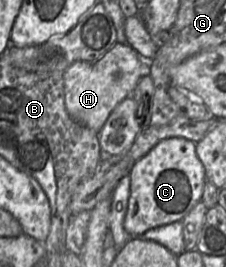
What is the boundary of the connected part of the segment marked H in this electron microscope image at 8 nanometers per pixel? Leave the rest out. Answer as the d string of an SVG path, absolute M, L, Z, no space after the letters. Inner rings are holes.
M116 43L97 61L76 61L66 69L66 110L73 120L99 133L114 108L131 96L141 77L142 63L137 51L127 43Z

